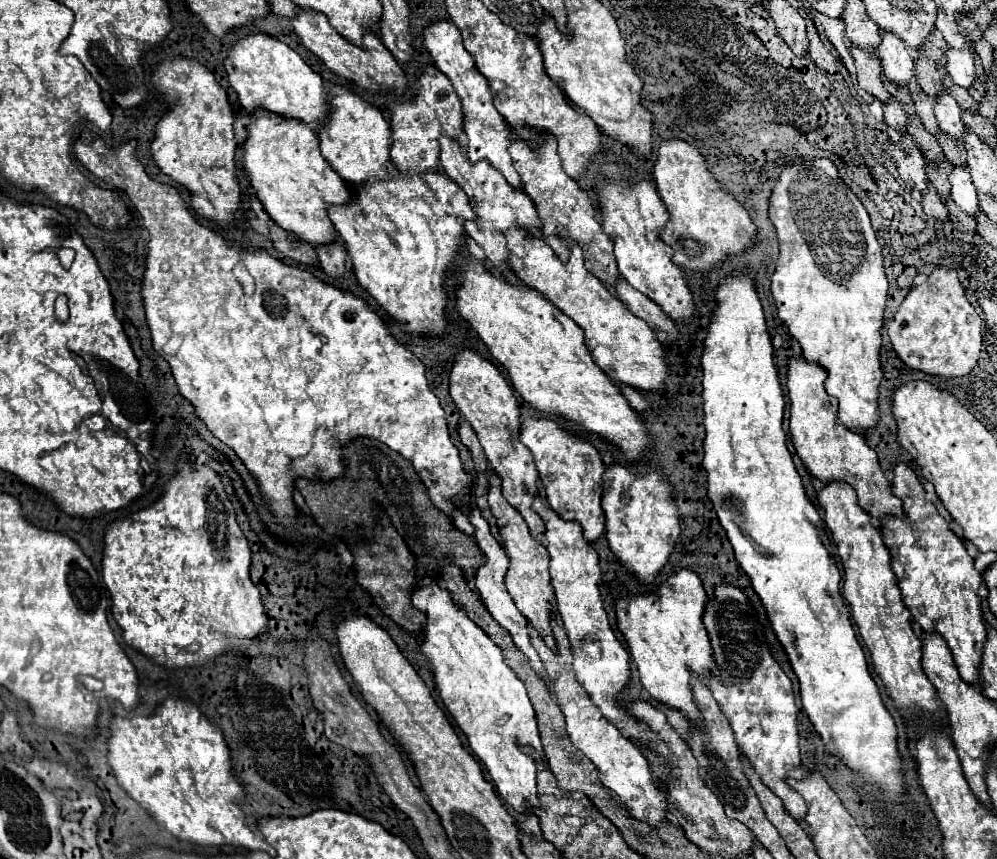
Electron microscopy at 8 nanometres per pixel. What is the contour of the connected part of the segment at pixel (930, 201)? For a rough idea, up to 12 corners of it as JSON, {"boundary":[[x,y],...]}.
{"boundary":[[931,184],[923,192],[923,210],[929,218],[949,220],[945,204]]}

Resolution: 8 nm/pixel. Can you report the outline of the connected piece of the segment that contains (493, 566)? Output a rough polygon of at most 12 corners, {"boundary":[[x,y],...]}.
{"boundary":[[477,506],[469,510],[483,564],[475,586],[489,612],[549,682],[529,640],[527,618],[505,584],[507,554]]}

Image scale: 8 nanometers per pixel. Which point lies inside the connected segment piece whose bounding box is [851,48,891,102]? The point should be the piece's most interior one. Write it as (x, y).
(869, 70)

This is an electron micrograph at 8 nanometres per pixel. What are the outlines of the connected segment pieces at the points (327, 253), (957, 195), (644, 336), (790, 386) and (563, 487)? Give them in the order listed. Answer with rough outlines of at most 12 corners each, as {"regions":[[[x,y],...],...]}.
{"regions":[[[339,240],[317,244],[321,268],[343,278],[347,250]],[[955,168],[951,198],[963,212],[977,216],[977,190],[967,168]],[[521,226],[503,234],[517,278],[583,328],[609,378],[659,390],[657,336],[577,244],[557,258]],[[789,358],[789,432],[809,472],[855,488],[875,524],[901,500],[827,370]],[[551,418],[521,420],[549,506],[589,542],[605,530],[597,448]]]}

